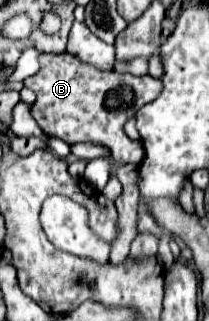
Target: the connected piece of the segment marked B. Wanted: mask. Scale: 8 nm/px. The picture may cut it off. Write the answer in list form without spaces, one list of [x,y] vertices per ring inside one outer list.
[[[40,54],[40,70],[24,80],[24,86],[34,90],[36,102],[32,104],[32,116],[38,126],[62,138],[68,144],[98,142],[110,148],[116,162],[140,164],[144,160],[144,148],[140,142],[130,140],[122,126],[132,118],[142,104],[152,102],[162,92],[162,82],[152,76],[136,78],[132,74],[118,74],[114,70],[104,72],[88,64],[80,64],[76,56]]]

